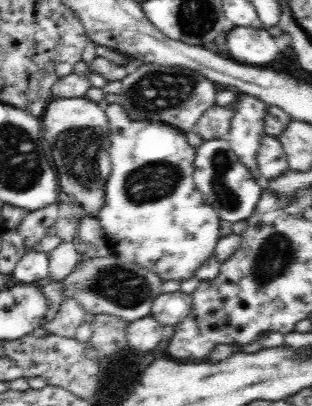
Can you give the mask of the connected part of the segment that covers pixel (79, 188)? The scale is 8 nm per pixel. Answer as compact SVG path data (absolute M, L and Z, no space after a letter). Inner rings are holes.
M56 97L48 104L40 120L44 127L44 137L52 145L52 157L54 157L54 165L58 171L61 199L67 199L69 202L75 200L82 206L85 217L96 218L100 209L105 205L104 185L106 185L106 179L111 171L111 161L108 155L110 142L106 141L109 131L104 104L94 102L87 97Z

